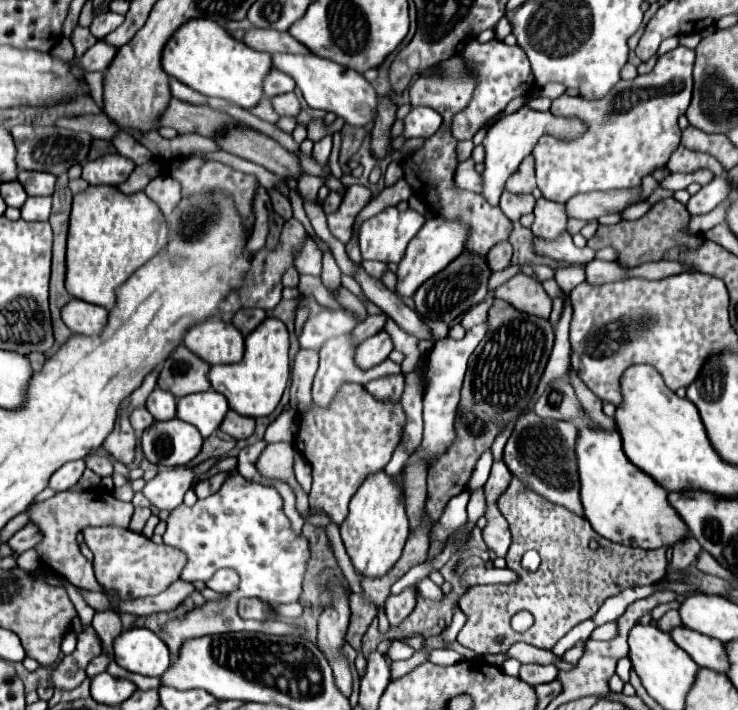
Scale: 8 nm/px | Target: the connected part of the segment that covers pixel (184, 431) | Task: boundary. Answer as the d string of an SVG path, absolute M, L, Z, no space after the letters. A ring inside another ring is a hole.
M173 418L167 422L153 422L141 436L141 448L151 464L185 466L201 450L203 438L191 424Z

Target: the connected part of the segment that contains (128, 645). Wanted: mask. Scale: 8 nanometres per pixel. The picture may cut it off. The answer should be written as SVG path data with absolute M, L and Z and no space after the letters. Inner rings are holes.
M147 628L123 630L115 638L115 662L135 674L163 676L171 666L169 648L165 642Z

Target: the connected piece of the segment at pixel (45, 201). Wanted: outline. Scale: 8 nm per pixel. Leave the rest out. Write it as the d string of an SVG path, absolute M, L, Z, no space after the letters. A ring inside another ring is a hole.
M29 198L21 208L23 220L47 220L51 214L51 198Z

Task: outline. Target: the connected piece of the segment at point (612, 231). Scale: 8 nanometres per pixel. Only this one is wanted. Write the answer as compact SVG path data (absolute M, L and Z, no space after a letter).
M667 198L667 200L657 202L645 216L641 216L635 222L621 220L619 224L613 224L613 226L599 226L595 236L591 240L587 240L587 246L593 250L605 248L605 246L617 248L617 252L619 252L617 262L625 264L625 266L639 266L645 262L657 262L657 260L661 260L661 256L669 248L673 248L677 244L691 246L691 248L699 246L699 242L703 240L701 236L691 236L691 234L683 232L683 226L687 224L687 220L689 220L689 212L687 212L685 204L681 204L673 198Z

